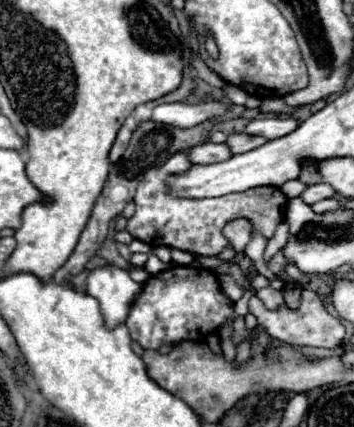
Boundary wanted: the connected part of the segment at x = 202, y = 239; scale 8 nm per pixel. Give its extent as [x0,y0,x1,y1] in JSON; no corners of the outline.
[128,151,286,255]

